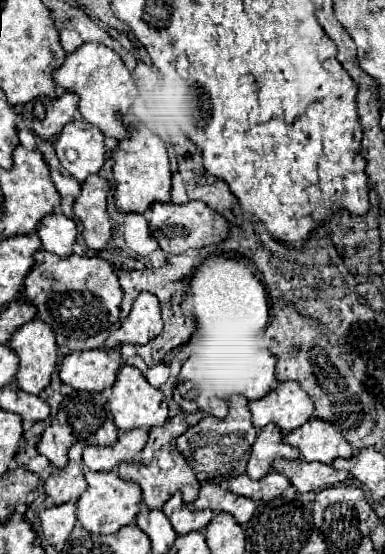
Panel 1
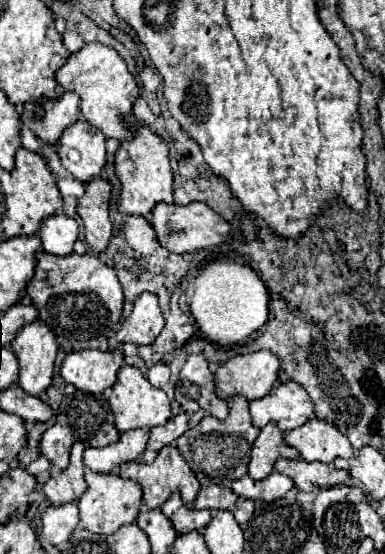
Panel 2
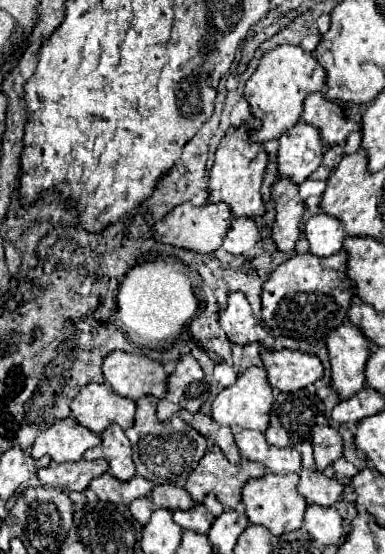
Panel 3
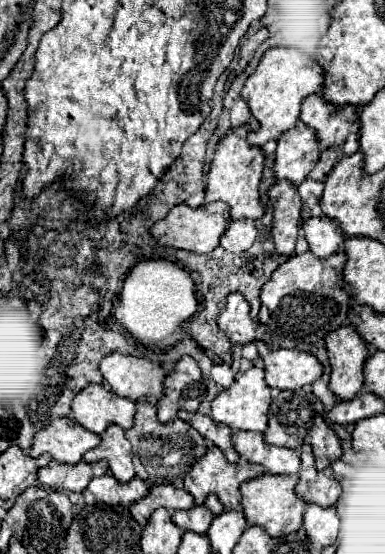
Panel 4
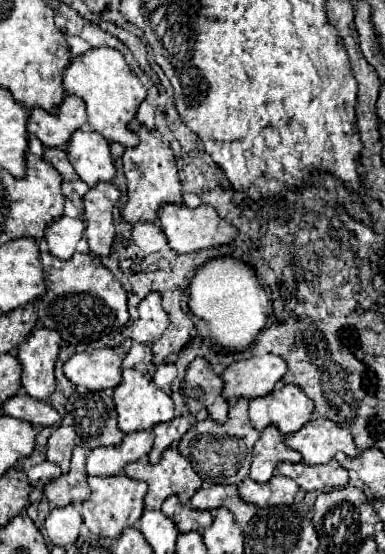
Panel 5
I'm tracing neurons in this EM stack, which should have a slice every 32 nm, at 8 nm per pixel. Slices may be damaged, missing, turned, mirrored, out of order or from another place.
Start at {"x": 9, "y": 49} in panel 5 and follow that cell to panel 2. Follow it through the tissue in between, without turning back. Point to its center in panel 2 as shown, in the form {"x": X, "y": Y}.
{"x": 10, "y": 36}

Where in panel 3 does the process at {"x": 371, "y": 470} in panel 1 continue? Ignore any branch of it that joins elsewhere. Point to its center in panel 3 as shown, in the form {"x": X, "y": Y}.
{"x": 14, "y": 467}

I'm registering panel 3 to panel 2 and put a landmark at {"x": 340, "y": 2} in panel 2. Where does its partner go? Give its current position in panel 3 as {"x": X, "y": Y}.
{"x": 44, "y": 2}

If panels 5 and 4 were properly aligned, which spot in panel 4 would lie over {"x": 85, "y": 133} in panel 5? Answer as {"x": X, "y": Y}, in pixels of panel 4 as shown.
{"x": 299, "y": 133}

